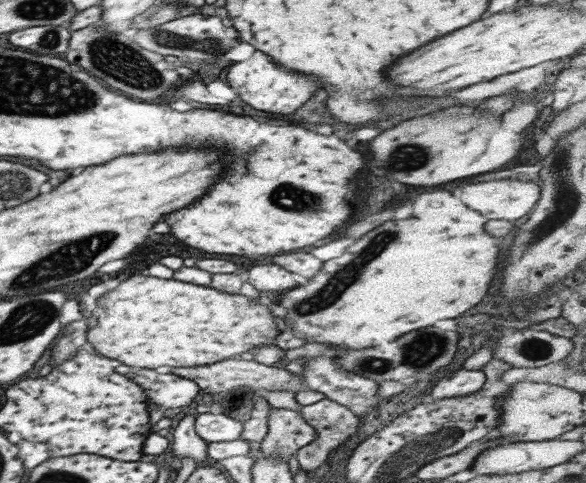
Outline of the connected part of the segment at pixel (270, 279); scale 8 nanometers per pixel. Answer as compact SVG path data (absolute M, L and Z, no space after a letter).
M262 264L242 272L245 281L260 292L286 292L294 289L297 283L292 278L293 274L286 268L276 264Z

